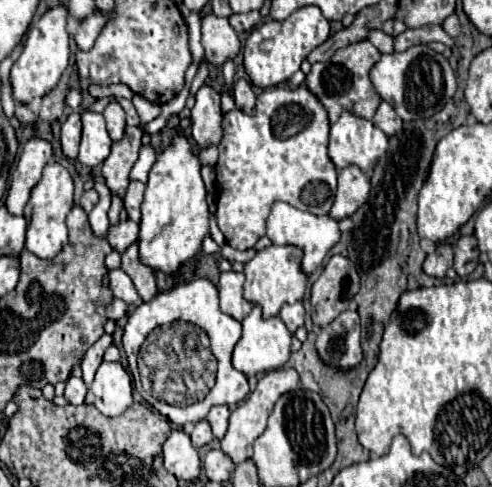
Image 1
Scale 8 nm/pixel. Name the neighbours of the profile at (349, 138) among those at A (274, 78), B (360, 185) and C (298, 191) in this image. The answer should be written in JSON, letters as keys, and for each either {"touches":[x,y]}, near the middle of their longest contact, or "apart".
{"A":"apart","B":{"touches":[355,164]},"C":{"touches":[328,152]}}

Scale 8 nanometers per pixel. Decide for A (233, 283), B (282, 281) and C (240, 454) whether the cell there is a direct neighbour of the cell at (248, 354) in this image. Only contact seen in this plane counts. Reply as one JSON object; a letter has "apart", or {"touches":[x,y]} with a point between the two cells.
{"A":{"touches":[249,313]},"B":{"touches":[262,314]},"C":{"touches":[272,369]}}

